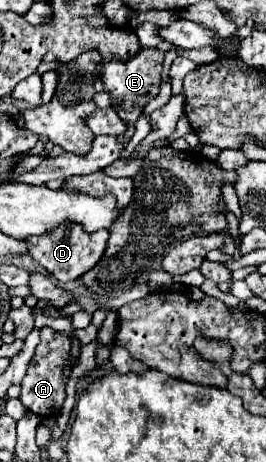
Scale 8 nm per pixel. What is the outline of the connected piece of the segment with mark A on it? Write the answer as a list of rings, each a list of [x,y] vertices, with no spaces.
[[[50,327],[42,329],[40,335],[40,345],[36,347],[36,353],[32,357],[32,361],[28,363],[28,371],[26,377],[22,379],[22,395],[20,401],[26,405],[26,409],[30,409],[32,413],[40,415],[40,417],[58,417],[62,405],[64,405],[64,397],[66,397],[66,381],[64,381],[64,367],[72,357],[72,339],[66,333],[58,333]]]

